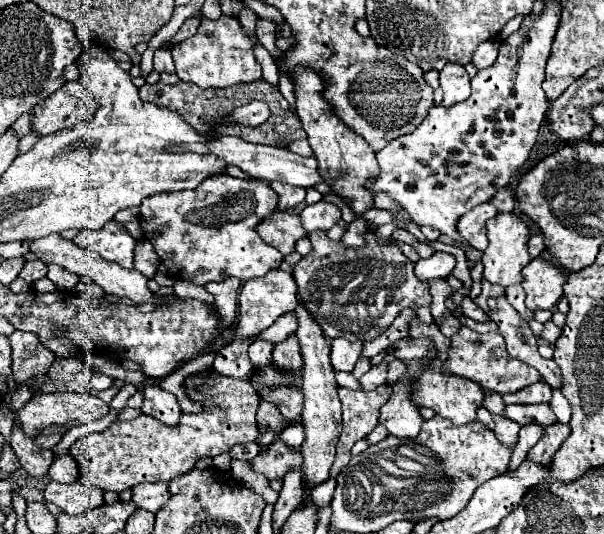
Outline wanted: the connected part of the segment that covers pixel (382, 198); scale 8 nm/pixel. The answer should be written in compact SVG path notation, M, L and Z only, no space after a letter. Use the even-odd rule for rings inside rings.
M380 191L380 193L374 195L374 205L376 205L378 209L388 209L388 211L392 211L392 213L402 211L402 207L400 207L398 203L392 203L392 199L388 199L388 195L384 195L384 191Z

